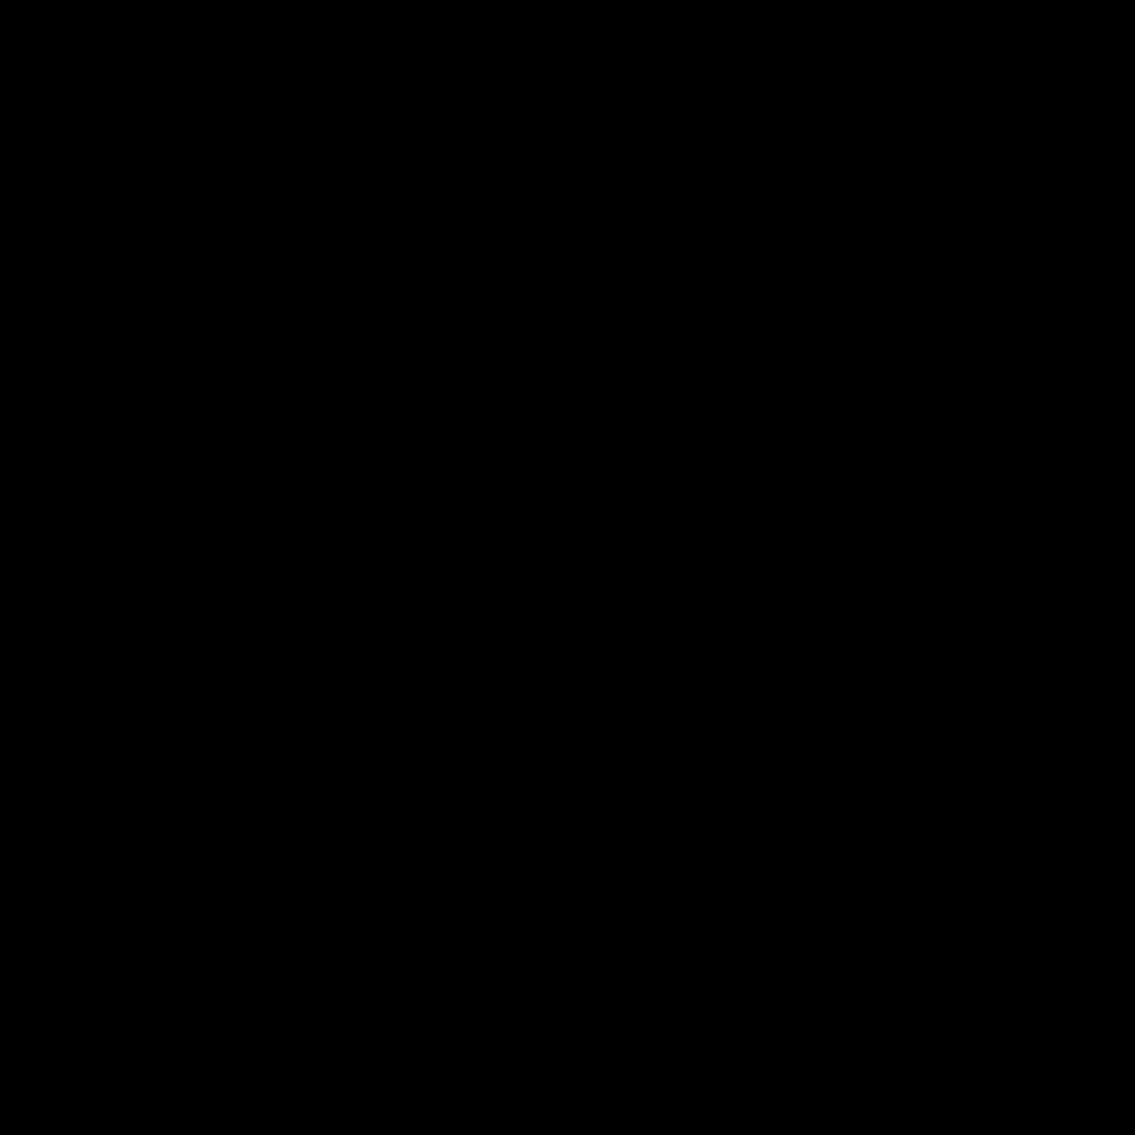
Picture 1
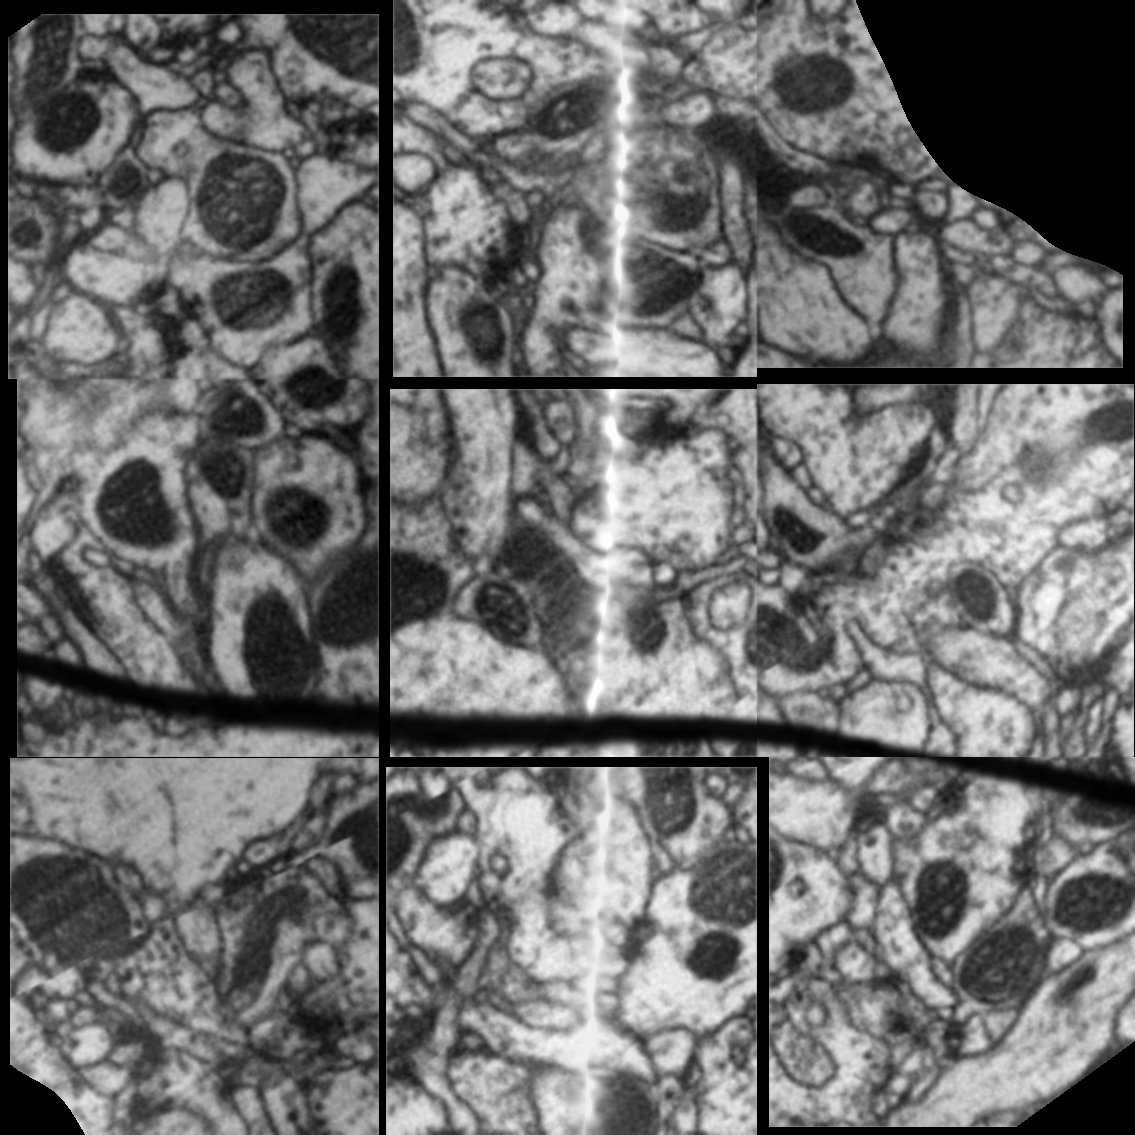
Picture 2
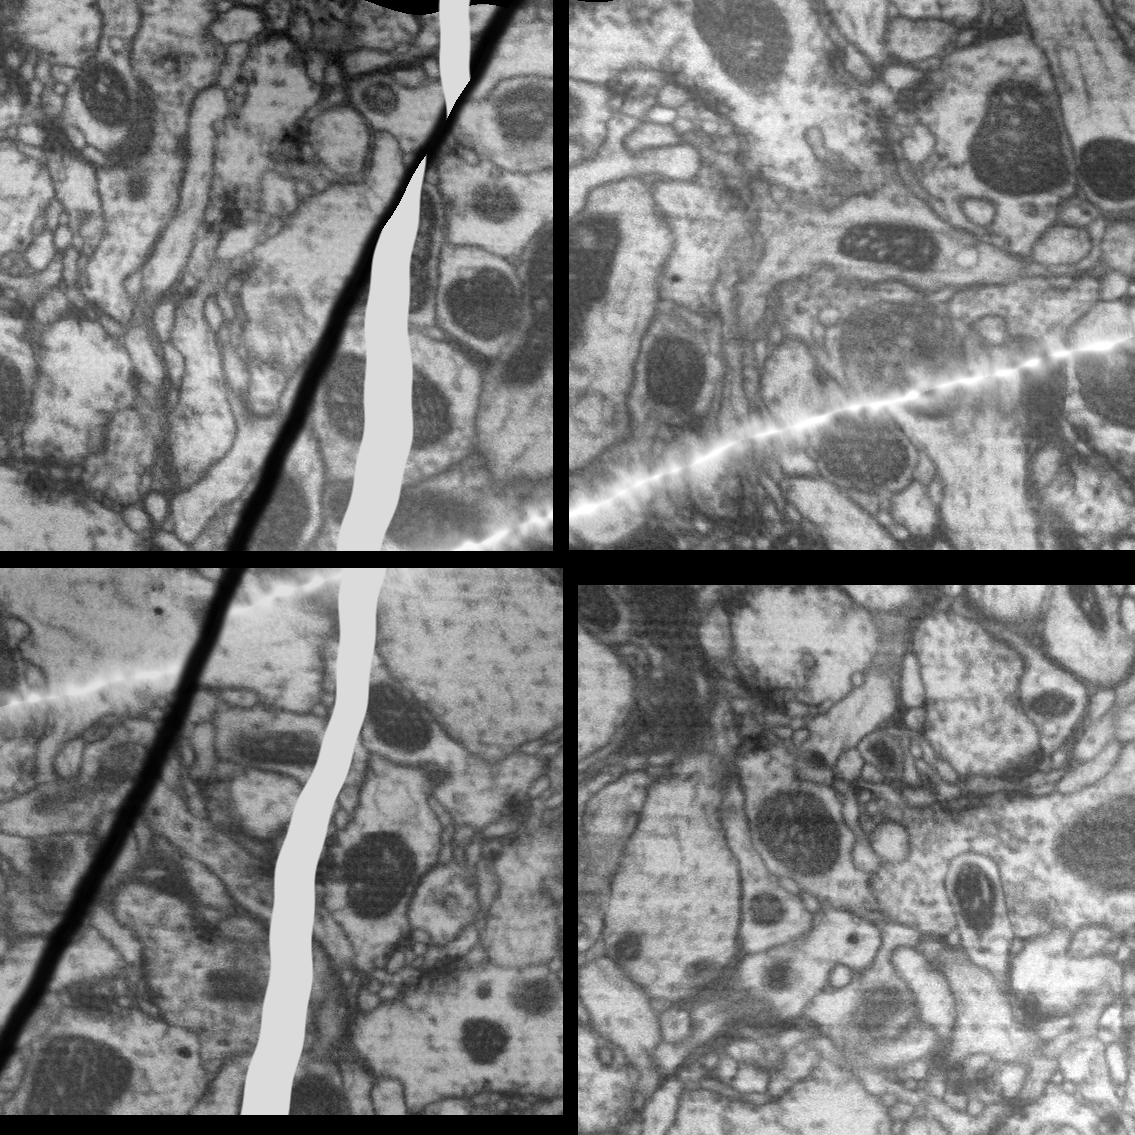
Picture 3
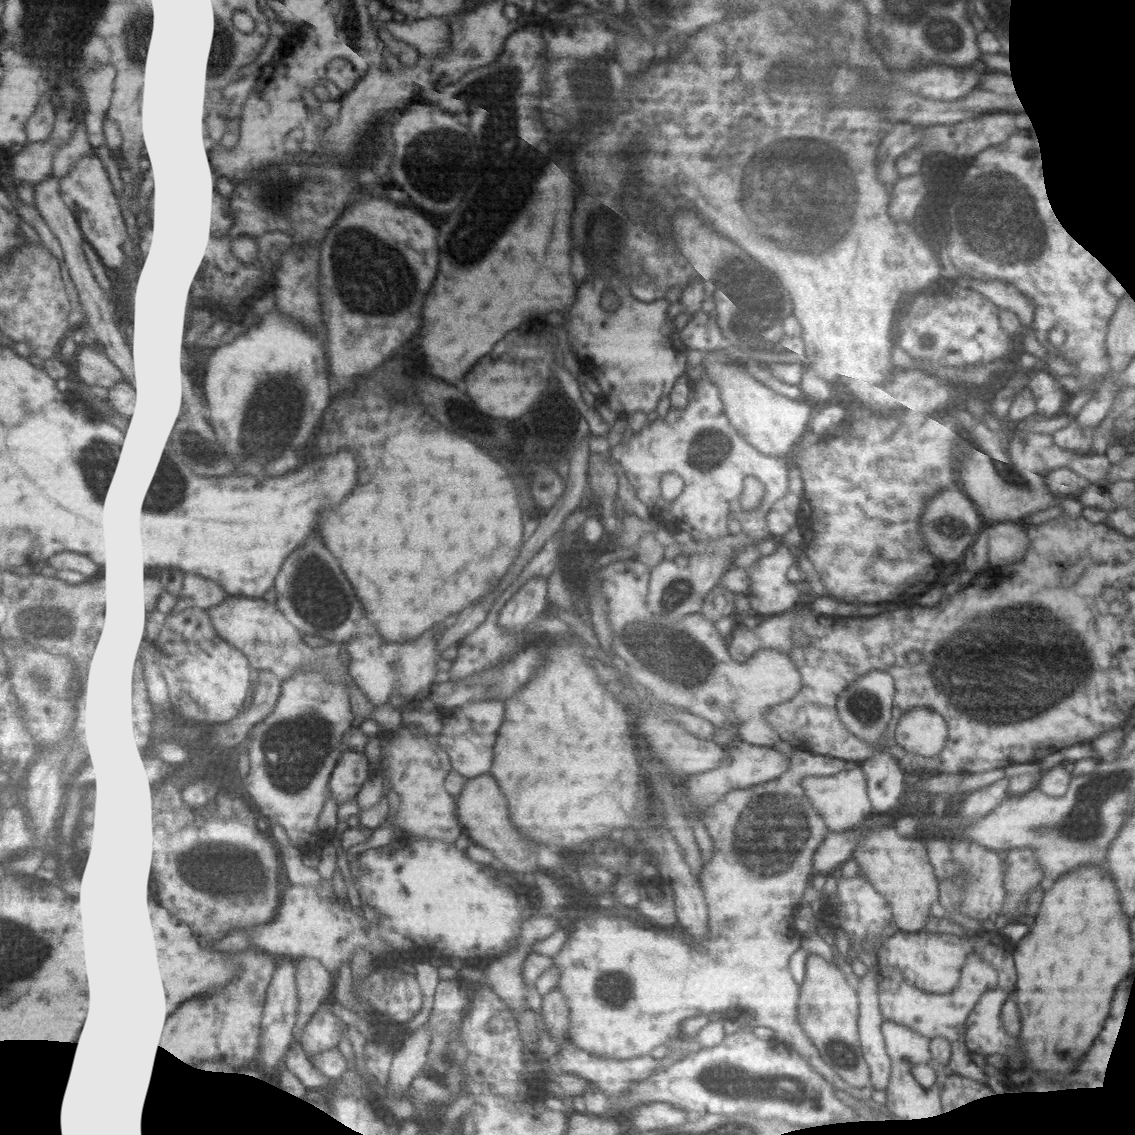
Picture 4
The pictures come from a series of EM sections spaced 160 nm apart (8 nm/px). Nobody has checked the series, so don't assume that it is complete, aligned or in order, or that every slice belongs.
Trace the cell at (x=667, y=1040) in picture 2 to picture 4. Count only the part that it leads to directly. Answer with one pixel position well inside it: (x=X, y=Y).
(x=315, y=982)

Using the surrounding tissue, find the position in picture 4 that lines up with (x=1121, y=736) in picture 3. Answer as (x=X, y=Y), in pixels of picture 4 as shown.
(x=1016, y=559)

